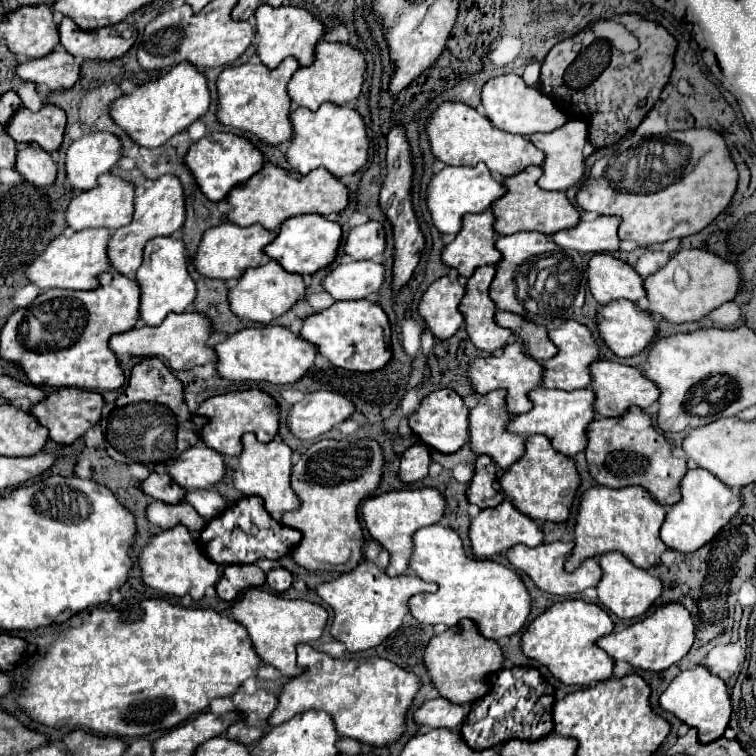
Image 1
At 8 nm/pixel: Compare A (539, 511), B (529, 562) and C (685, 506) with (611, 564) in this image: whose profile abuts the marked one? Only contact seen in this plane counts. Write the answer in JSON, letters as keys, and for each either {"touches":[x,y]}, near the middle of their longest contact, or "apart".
{"A":"apart","B":{"touches":[600,571]},"C":"apart"}

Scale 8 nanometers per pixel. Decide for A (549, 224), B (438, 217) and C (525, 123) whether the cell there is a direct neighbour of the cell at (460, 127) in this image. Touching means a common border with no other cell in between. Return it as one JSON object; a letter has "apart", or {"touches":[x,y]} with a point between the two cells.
{"A":{"touches":[521,169]},"B":{"touches":[476,165]},"C":{"touches":[499,129]}}

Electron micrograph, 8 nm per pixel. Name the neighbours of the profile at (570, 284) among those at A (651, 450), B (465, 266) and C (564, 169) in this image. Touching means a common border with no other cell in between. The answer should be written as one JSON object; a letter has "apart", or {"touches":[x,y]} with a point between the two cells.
{"A":"apart","B":{"touches":[497,250]},"C":"apart"}

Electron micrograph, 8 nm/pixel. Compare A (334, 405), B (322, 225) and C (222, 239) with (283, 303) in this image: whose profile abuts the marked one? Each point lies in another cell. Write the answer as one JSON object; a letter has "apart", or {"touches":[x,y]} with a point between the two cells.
{"A":"apart","B":{"touches":[283,267]},"C":{"touches":[252,267]}}

